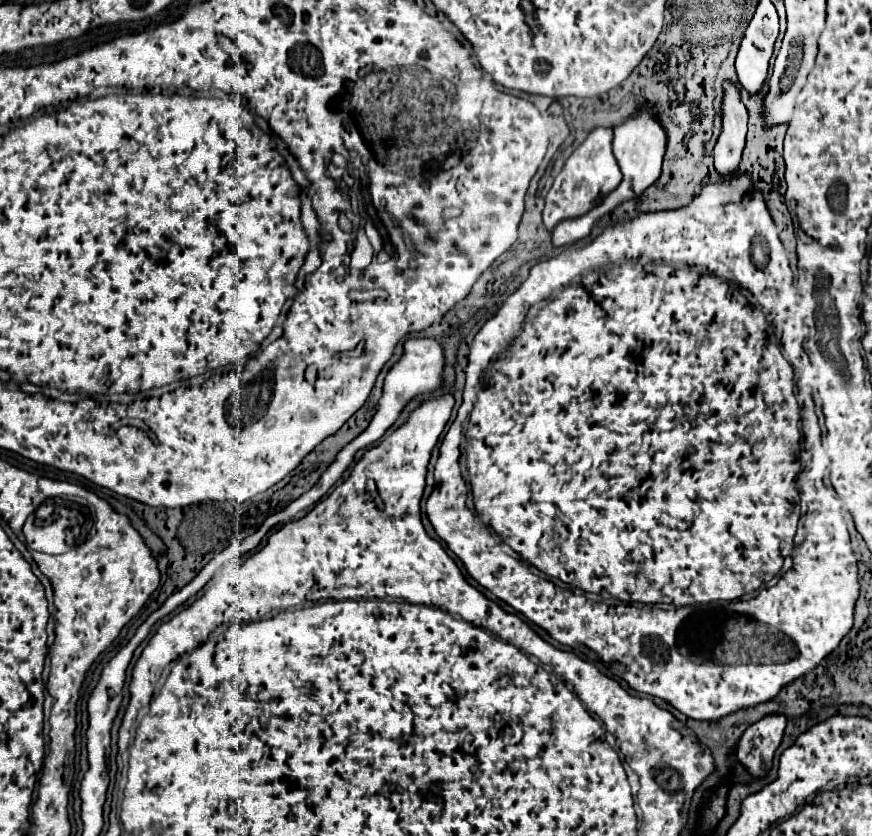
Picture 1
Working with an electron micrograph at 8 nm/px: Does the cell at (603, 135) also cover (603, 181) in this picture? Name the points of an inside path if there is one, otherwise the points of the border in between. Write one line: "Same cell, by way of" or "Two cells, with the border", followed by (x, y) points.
Same cell, by way of (603, 155)

